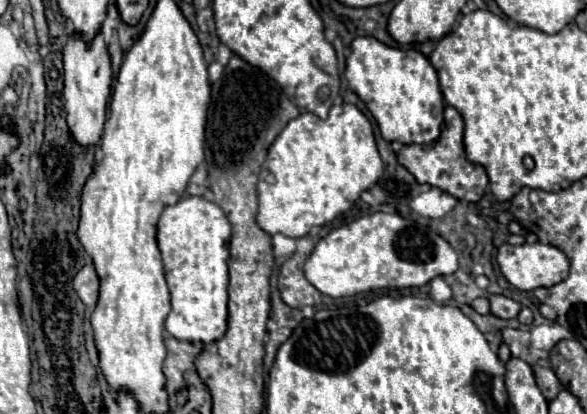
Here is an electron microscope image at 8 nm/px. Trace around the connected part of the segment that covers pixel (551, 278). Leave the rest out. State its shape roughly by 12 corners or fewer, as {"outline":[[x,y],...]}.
{"outline":[[501,244],[497,264],[519,290],[549,288],[569,272],[567,256],[535,244]]}

